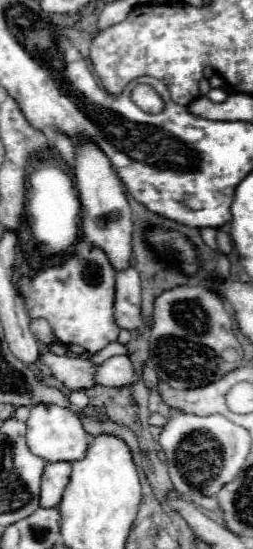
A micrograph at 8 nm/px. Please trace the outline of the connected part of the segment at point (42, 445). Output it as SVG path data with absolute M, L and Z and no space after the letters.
M36 405L30 409L28 419L28 433L26 433L28 447L34 455L46 459L46 461L78 461L86 455L88 449L88 437L82 429L80 417L60 405Z

